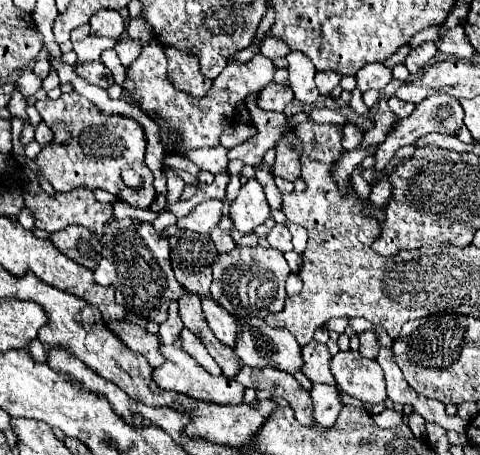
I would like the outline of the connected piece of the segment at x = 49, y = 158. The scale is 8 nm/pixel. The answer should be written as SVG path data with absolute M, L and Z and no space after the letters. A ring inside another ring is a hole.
M76 91L60 95L56 101L36 101L34 107L42 115L44 123L54 131L54 141L40 151L36 163L56 191L66 193L78 187L104 189L126 201L128 205L140 209L150 207L156 197L156 191L152 187L152 171L144 163L146 133L138 121L124 115L106 115ZM122 169L134 169L136 173L140 173L144 179L144 187L140 191L126 187L120 177Z

